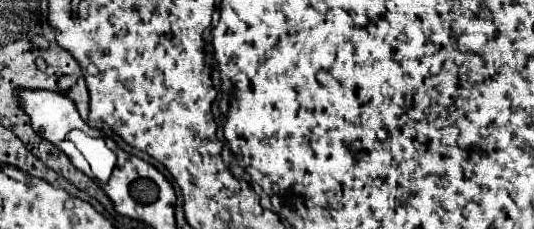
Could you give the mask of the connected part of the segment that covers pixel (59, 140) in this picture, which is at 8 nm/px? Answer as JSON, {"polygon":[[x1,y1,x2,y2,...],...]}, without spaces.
{"polygon":[[19,88,17,90,17,98,19,98,19,108,31,118,31,126,35,128,35,132,41,134,45,140,49,140,51,144,55,144,59,150,63,150,69,156,69,160,73,162,75,168,79,168,81,172,91,176,91,168,89,168,87,160,81,156,81,152,75,148,75,144,65,138,67,132,73,130,73,128,89,130,87,124,81,120,75,104,65,94,53,92,53,90,27,90,27,88]]}

